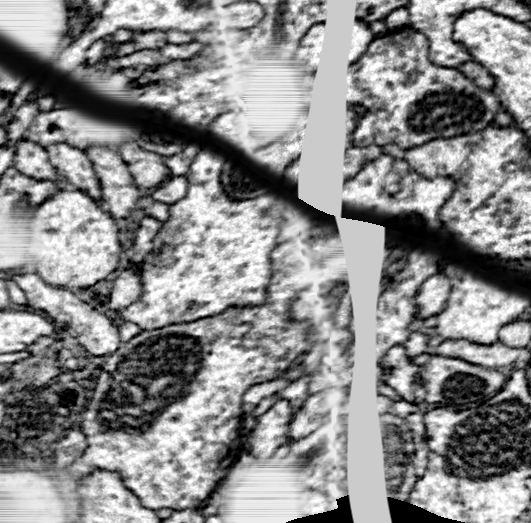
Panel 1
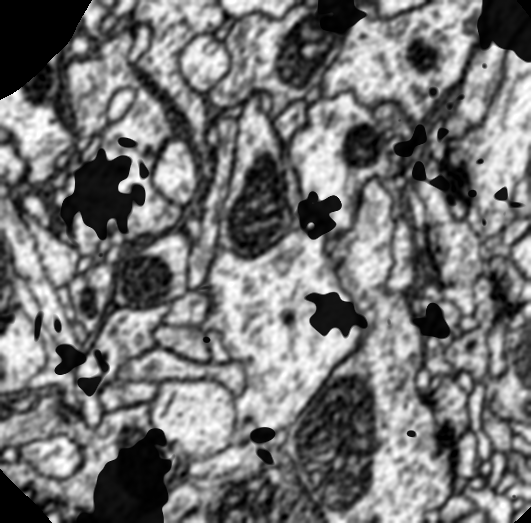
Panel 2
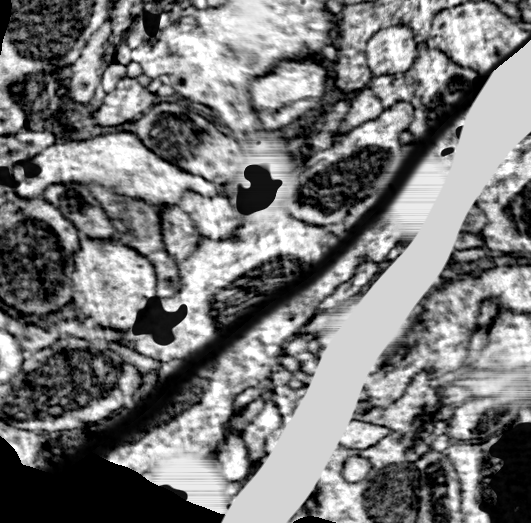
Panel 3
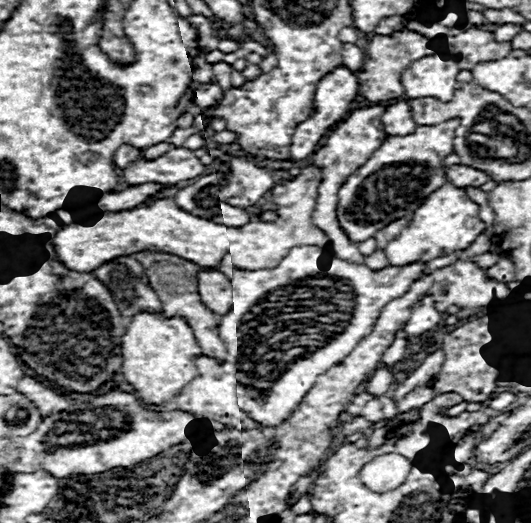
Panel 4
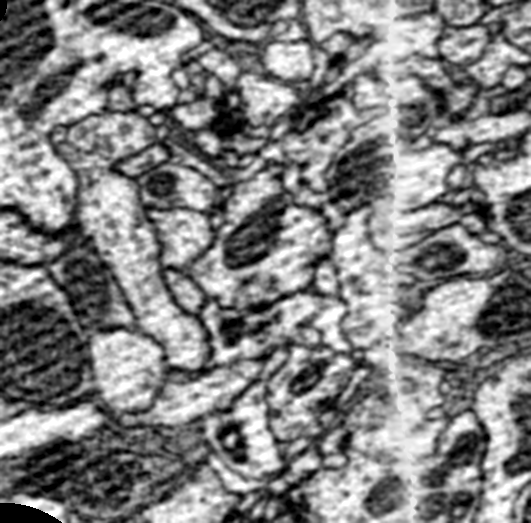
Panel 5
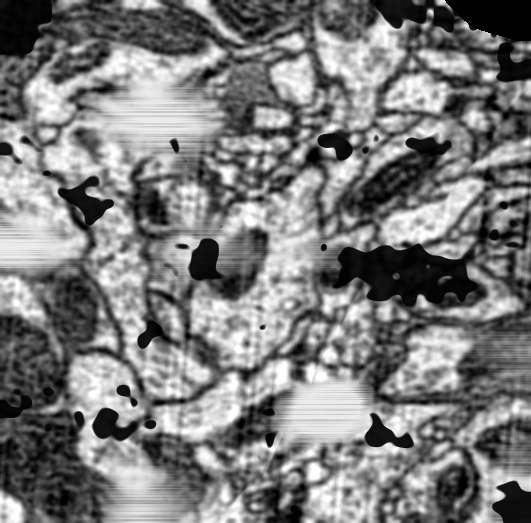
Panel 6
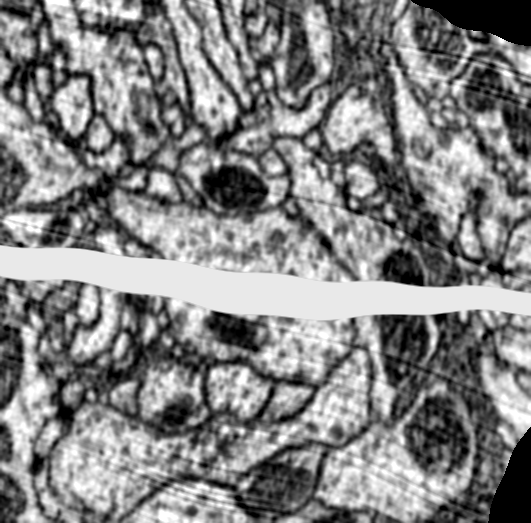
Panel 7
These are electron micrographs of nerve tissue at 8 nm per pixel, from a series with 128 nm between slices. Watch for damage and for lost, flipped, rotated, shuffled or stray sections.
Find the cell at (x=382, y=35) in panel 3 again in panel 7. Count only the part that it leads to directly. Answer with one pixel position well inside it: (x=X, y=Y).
(x=74, y=103)

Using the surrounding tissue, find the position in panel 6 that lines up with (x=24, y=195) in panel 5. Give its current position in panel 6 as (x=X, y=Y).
(x=18, y=193)

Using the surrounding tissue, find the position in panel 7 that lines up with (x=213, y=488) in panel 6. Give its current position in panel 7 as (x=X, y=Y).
(x=450, y=366)

